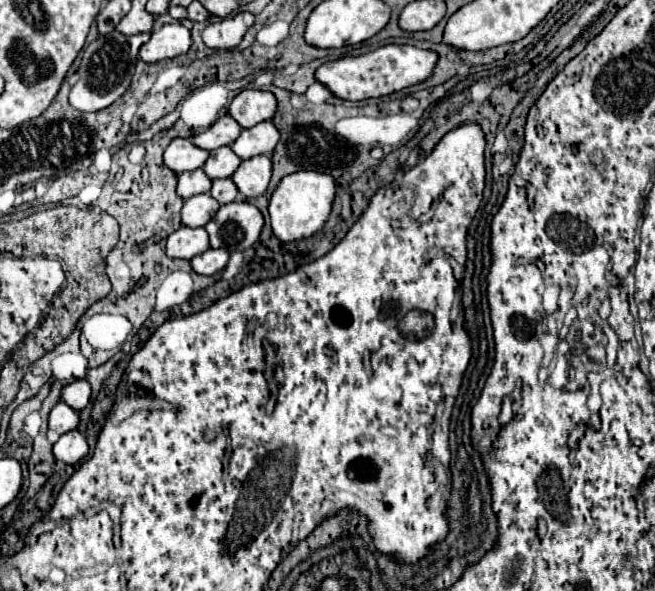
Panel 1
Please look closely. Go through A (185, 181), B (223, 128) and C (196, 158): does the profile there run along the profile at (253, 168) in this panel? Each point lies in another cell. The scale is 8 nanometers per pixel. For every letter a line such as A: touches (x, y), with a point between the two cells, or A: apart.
A: apart
B: apart
C: apart

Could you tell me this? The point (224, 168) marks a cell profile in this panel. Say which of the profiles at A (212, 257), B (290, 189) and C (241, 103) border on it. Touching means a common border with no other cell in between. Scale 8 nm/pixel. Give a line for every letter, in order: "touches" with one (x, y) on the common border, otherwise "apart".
A: apart
B: apart
C: apart

